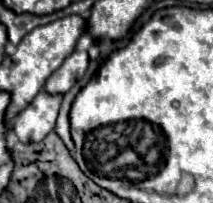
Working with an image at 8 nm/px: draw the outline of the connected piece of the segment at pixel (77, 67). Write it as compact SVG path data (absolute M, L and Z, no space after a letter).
M74 50L62 62L62 66L50 74L50 78L46 80L42 90L48 94L66 94L76 84L76 80L80 80L84 76L86 68L88 68L88 54Z

